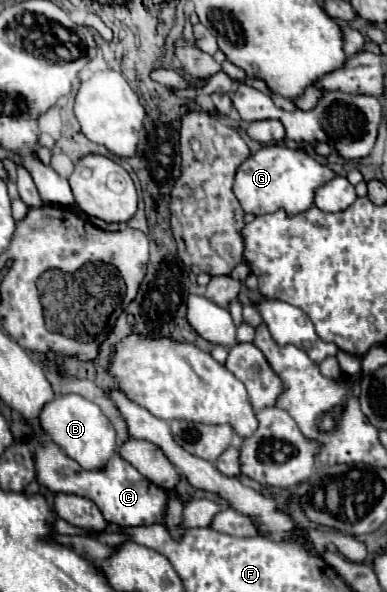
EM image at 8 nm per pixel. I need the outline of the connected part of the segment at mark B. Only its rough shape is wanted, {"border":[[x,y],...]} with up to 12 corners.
{"border":[[78,394],[42,410],[44,432],[84,470],[118,454],[114,426]]}

